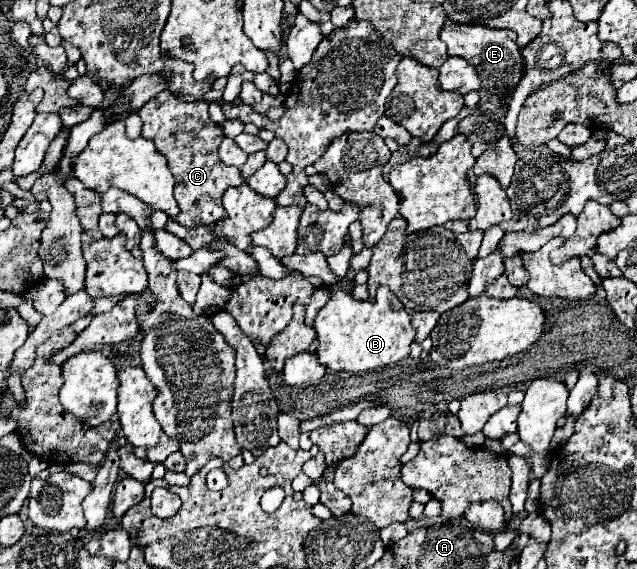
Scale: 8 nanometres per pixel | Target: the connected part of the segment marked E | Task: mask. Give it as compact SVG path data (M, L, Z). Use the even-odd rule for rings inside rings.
M446 19L440 39L446 43L448 55L458 55L476 67L478 77L482 79L482 89L488 95L502 99L502 95L514 93L516 85L522 79L522 55L520 55L520 47L516 45L514 31L490 29L482 25L458 25L458 23L454 25L452 21Z

